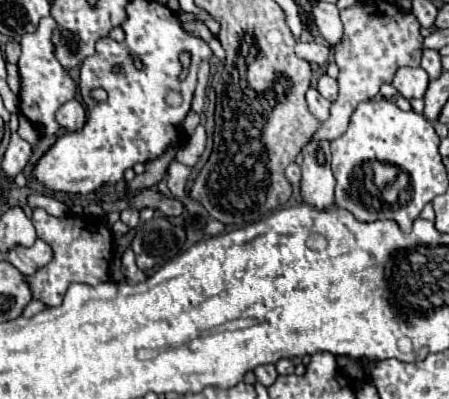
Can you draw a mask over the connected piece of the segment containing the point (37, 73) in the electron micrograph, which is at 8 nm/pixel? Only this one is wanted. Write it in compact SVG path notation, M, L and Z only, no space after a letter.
M44 18L34 34L24 34L20 42L22 54L18 60L20 70L18 110L22 116L26 116L26 120L30 120L30 124L42 126L42 136L54 136L60 130L54 114L64 102L76 96L76 82L54 54L54 42L50 42L52 30L54 30L54 18Z

